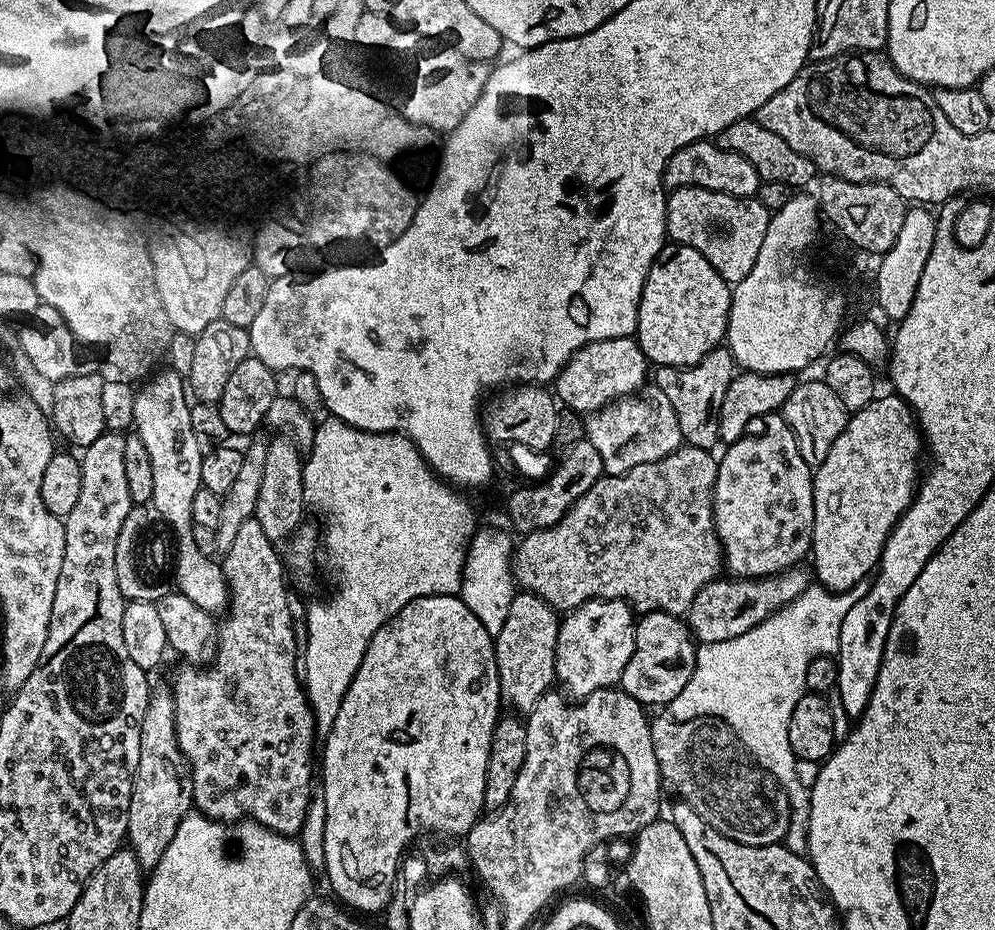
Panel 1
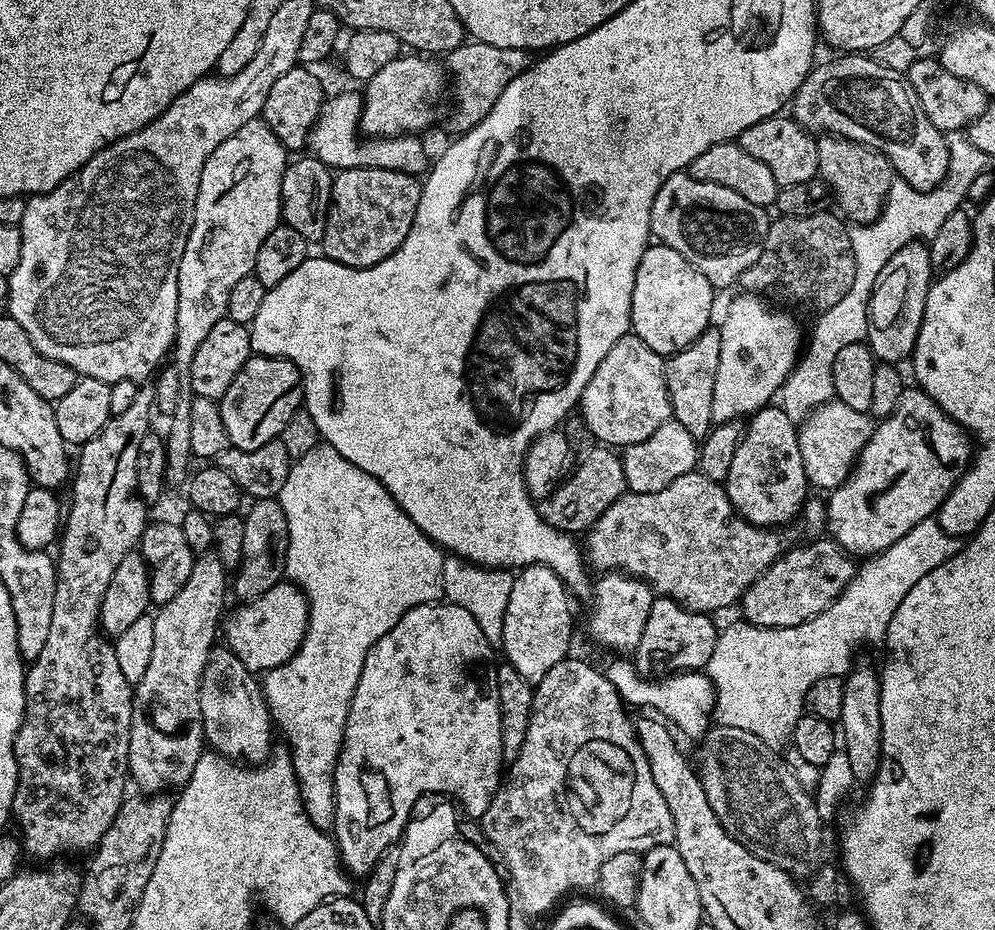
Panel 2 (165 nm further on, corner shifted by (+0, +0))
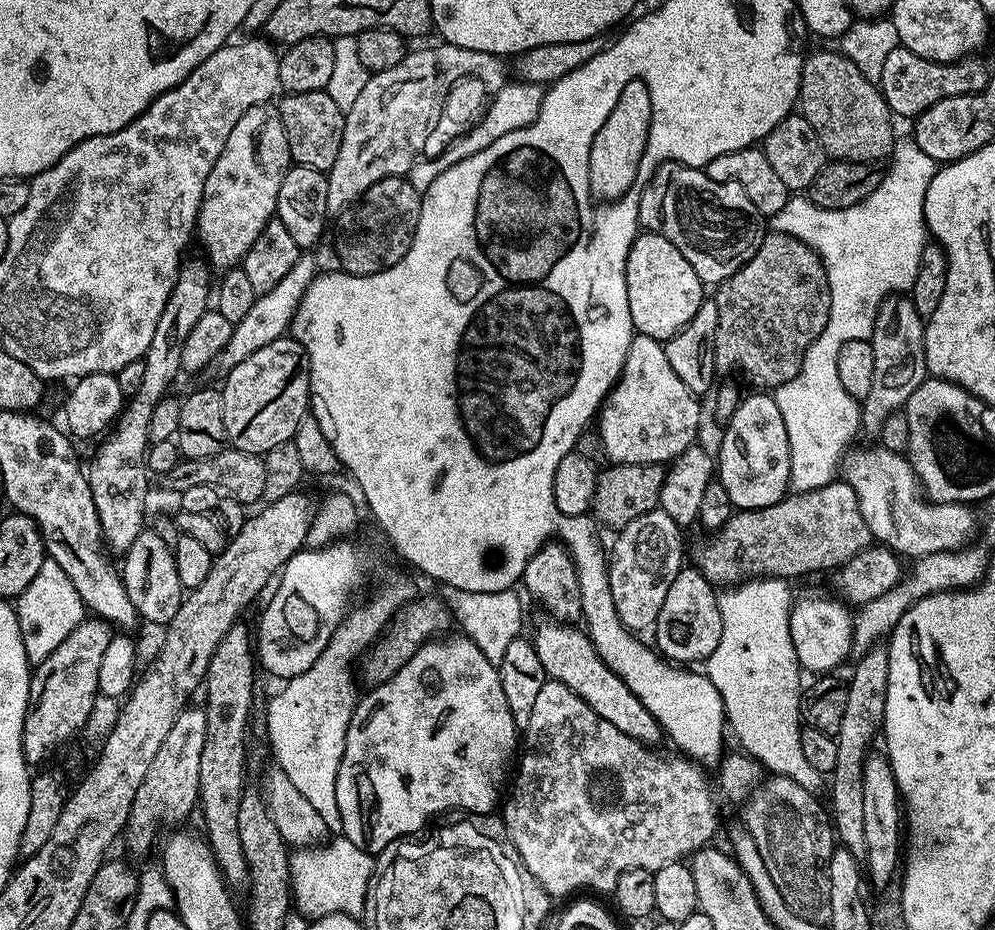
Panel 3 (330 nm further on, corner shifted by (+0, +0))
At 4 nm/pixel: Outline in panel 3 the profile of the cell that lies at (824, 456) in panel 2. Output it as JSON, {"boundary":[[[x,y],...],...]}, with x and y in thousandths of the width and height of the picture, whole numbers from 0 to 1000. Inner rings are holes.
{"boundary":[[[879,481],[873,486],[855,487],[846,499],[847,515],[862,531],[862,544],[870,566],[874,566],[877,582],[909,600],[959,594],[976,586],[981,572],[978,547],[972,542],[943,542],[933,537],[912,489]]]}

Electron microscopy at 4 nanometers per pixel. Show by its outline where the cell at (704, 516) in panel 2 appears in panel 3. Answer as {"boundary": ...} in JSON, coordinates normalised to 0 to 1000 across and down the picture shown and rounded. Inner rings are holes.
{"boundary":[[[847,514],[836,516],[822,527],[794,531],[776,546],[763,546],[761,551],[741,549],[723,568],[719,576],[720,581],[714,582],[705,591],[702,603],[704,614],[717,626],[743,625],[744,602],[753,606],[755,618],[760,622],[797,622],[796,619],[806,619],[810,615],[822,615],[826,611],[840,613],[877,584],[874,566],[870,566],[870,557],[866,557],[866,548],[862,544],[862,531],[858,531],[852,517]]]}

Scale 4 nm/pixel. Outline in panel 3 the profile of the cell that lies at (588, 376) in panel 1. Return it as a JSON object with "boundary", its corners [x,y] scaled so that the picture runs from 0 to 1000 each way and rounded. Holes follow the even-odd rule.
{"boundary":[[[636,360],[623,404],[601,444],[601,463],[615,499],[666,499],[701,476],[705,431],[677,402],[666,369]]]}

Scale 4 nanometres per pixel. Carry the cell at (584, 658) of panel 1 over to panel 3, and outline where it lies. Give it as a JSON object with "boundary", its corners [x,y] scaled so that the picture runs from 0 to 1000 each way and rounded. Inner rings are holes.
{"boundary":[[[661,544],[656,551],[645,553],[637,557],[629,567],[618,573],[619,582],[615,585],[615,598],[610,599],[611,629],[613,639],[617,639],[617,656],[621,656],[621,665],[636,681],[643,682],[646,675],[654,676],[659,670],[661,660],[665,656],[665,647],[669,647],[669,639],[673,635],[673,626],[681,622],[687,602],[687,576],[684,565],[673,557]]]}

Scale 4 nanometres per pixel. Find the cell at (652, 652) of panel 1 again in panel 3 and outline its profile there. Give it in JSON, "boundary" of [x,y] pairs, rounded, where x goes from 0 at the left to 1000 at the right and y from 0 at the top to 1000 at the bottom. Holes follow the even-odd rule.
{"boundary":[[[684,610],[681,622],[673,626],[669,647],[665,647],[665,656],[657,672],[660,692],[658,696],[664,706],[675,712],[710,711],[712,705],[718,702],[718,697],[726,683],[726,661],[723,659],[722,637],[716,633],[719,632],[717,625],[713,624],[703,610],[691,610]]]}

